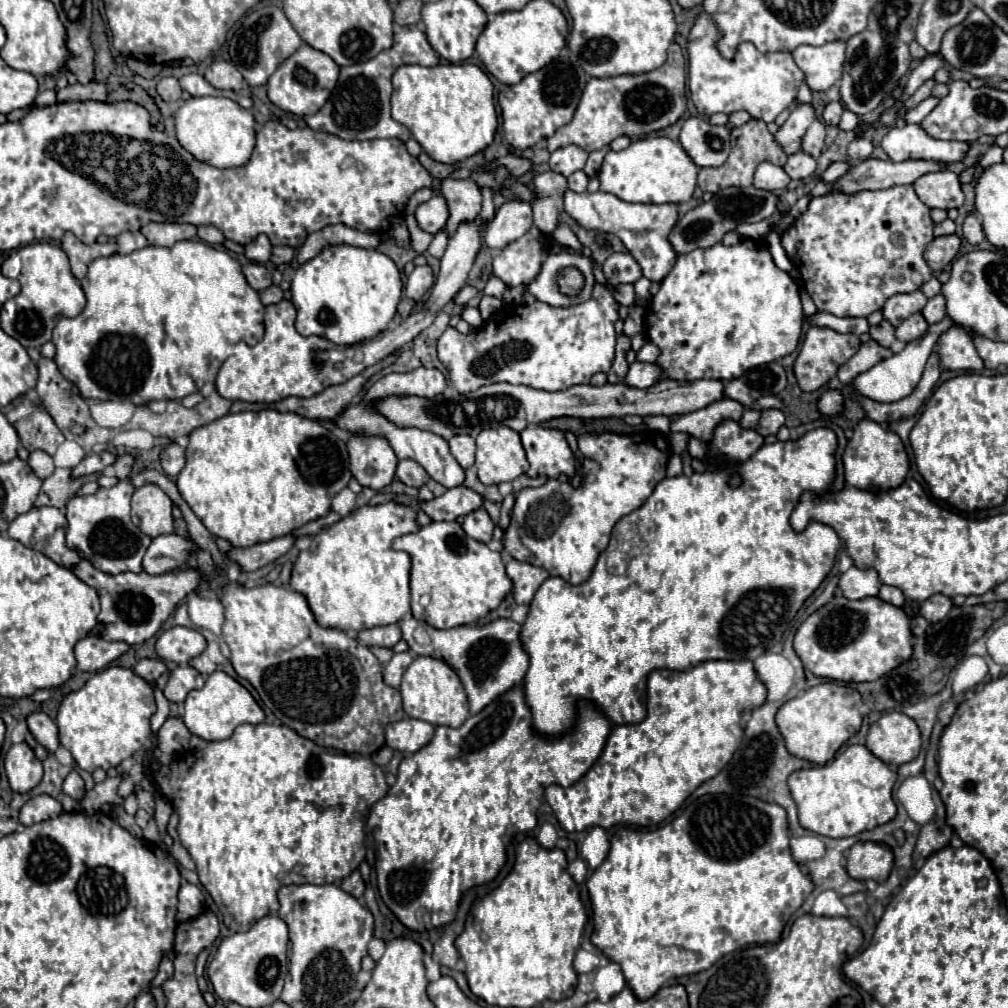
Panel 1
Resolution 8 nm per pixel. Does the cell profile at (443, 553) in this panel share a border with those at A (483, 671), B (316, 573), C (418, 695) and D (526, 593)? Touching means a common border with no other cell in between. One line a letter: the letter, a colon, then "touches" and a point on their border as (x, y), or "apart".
A: touches (438, 627)
B: touches (410, 564)
C: apart
D: touches (508, 576)

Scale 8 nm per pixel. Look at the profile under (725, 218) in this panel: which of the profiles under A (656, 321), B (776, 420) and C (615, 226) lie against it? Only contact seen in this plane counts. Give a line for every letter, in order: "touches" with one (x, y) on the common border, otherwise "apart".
A: touches (699, 247)
B: apart
C: touches (668, 235)

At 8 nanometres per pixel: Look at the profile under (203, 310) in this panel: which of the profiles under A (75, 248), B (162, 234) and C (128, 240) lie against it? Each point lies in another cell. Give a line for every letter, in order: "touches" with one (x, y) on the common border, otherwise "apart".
A: touches (95, 259)
B: touches (173, 244)
C: touches (133, 251)

